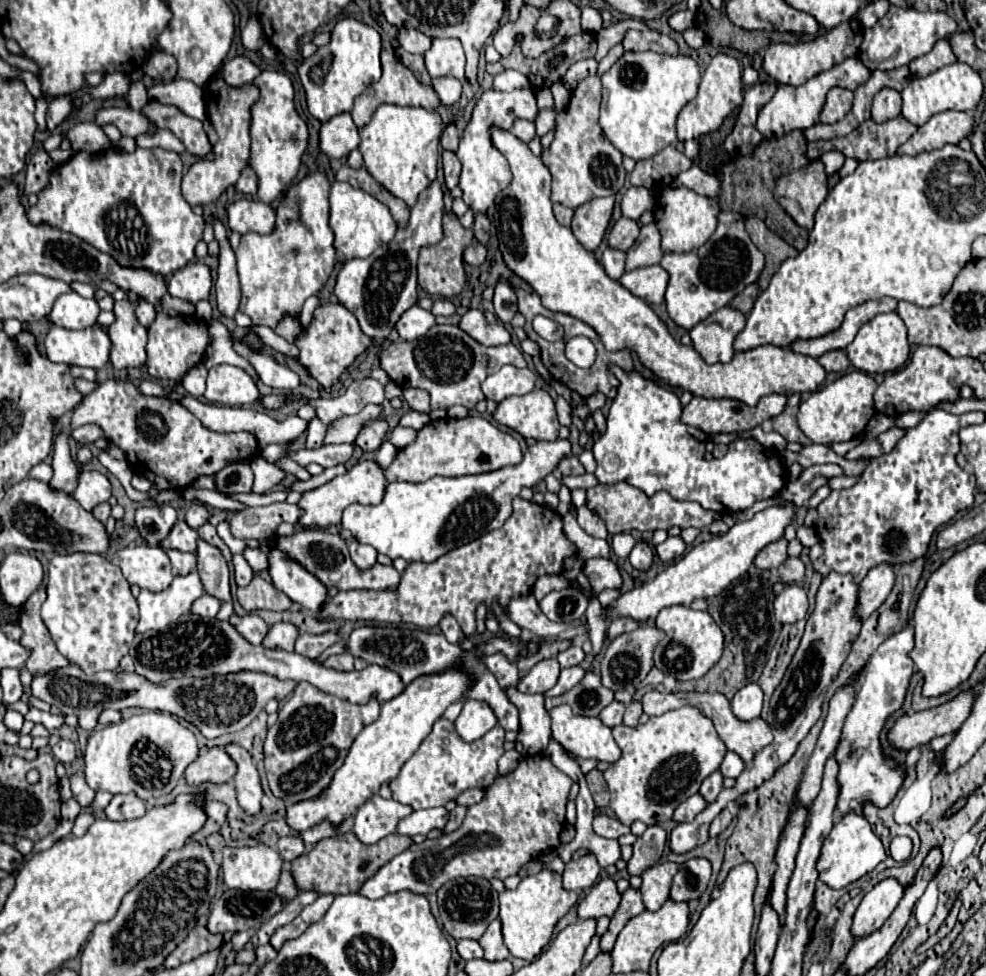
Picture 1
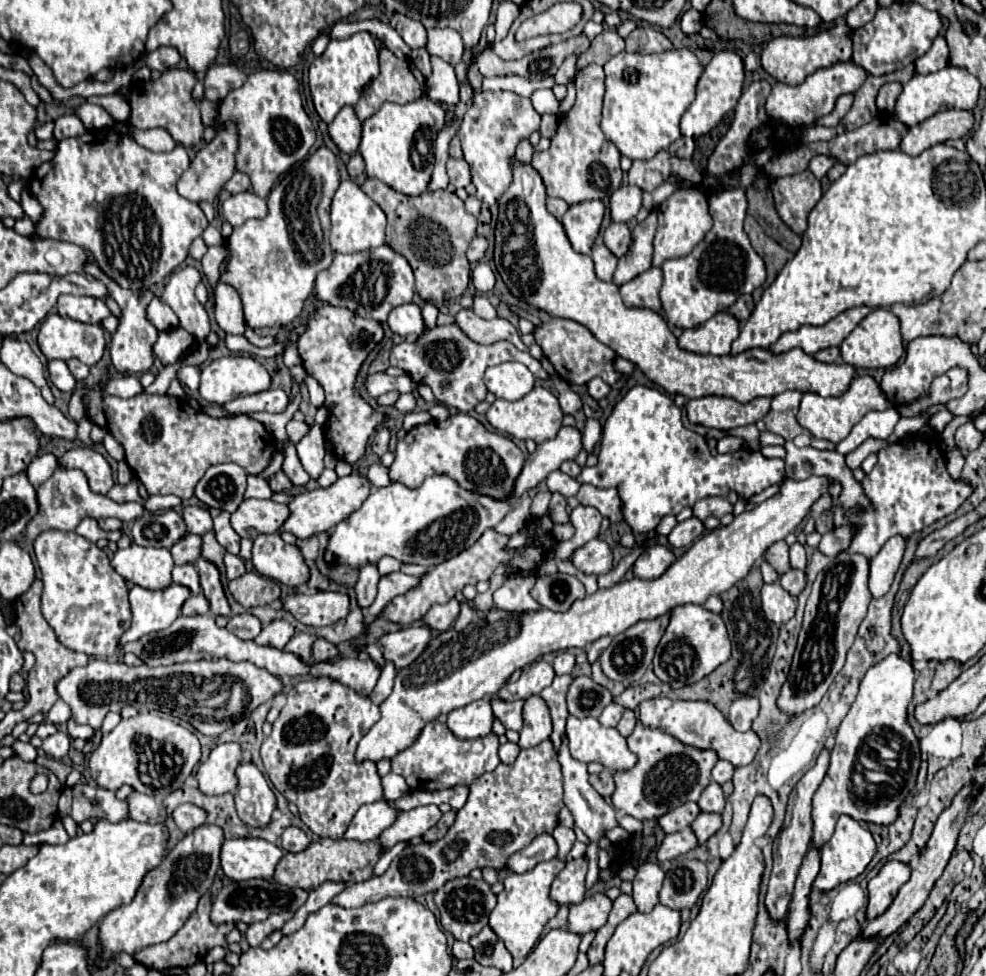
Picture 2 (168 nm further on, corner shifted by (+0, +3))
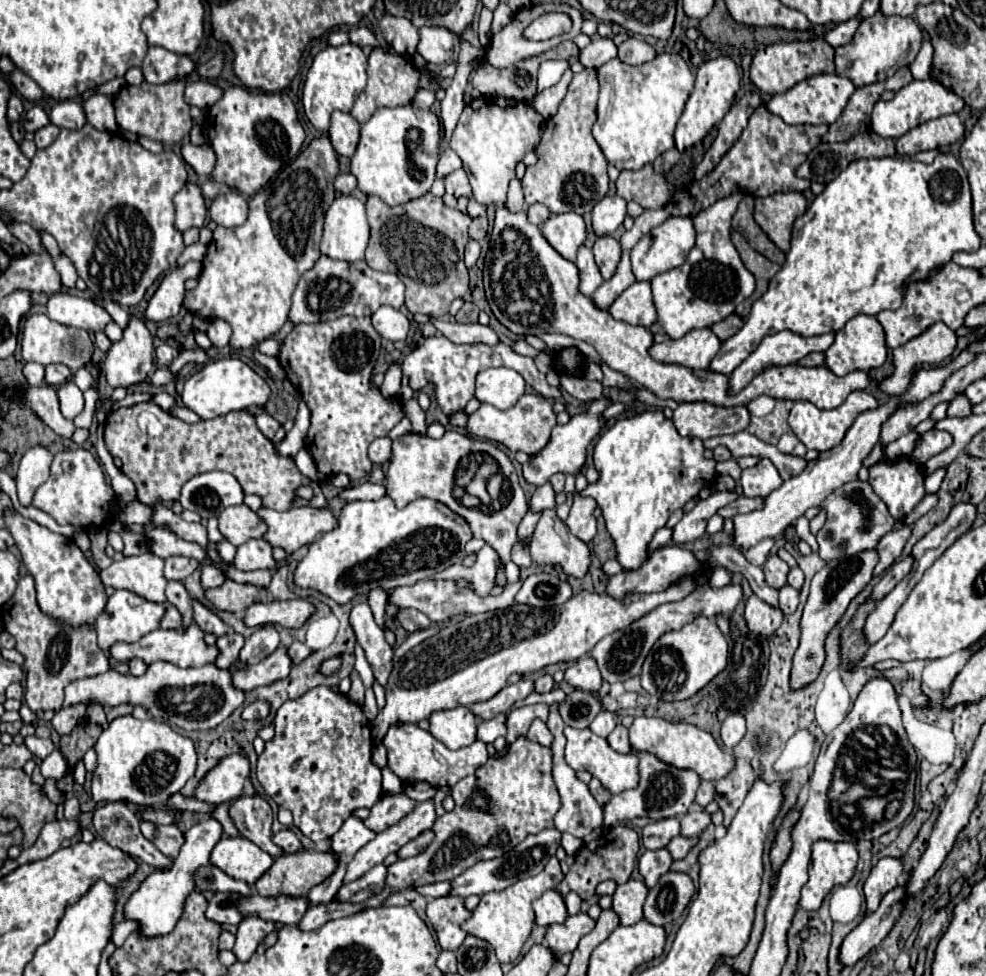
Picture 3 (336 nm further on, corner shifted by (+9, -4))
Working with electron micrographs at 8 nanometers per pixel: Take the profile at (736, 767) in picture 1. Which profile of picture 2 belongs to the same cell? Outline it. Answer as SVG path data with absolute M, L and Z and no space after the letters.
M718 760L716 766L712 768L712 782L722 786L724 782L728 782L732 778L732 774L734 774L734 766L726 764L726 760Z

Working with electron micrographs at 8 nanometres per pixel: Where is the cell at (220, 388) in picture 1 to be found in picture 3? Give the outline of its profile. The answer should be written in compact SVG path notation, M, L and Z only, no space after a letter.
M219 359L219 361L211 361L207 365L203 365L203 369L199 369L197 373L193 373L183 387L181 399L183 405L191 411L195 411L201 419L213 419L219 415L227 415L229 411L237 411L237 409L245 409L249 405L265 405L269 399L269 385L265 383L265 379L261 379L247 363L243 363L241 359Z

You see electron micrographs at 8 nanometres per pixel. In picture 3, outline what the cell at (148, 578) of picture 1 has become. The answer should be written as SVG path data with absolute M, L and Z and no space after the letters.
M153 553L113 561L107 569L99 571L99 575L105 587L127 589L155 603L165 601L167 579L163 577L163 559Z

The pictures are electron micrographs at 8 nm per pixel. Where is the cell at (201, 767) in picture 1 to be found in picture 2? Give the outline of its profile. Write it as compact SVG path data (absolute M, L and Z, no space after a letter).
M236 742L218 744L210 758L196 768L196 778L204 794L226 794L238 786L236 768L242 762L242 748Z

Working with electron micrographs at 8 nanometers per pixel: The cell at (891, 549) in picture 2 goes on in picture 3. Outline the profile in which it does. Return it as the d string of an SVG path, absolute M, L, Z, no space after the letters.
M905 525L899 531L891 531L885 537L881 537L881 541L875 547L875 551L879 553L879 563L873 569L875 577L881 575L885 569L889 569L895 563L895 559L901 555L901 551L905 547L909 535L911 535L911 527Z

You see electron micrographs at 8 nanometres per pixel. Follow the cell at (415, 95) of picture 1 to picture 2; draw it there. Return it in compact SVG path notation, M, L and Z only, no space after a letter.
M388 48L380 50L380 74L364 88L354 106L360 120L370 118L384 102L408 104L424 94L426 78L408 60L396 58Z

